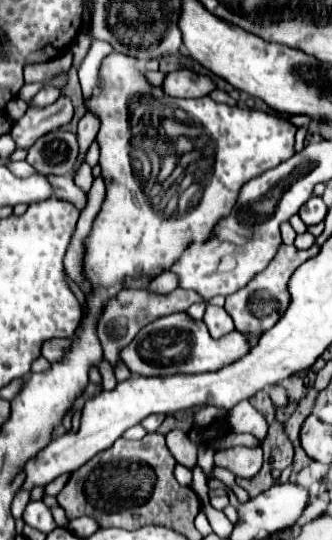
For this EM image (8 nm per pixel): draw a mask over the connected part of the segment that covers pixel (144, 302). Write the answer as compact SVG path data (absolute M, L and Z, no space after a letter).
M177 287L171 293L151 293L149 289L127 289L125 293L119 293L115 299L109 301L109 305L105 305L101 317L99 317L99 327L101 329L101 345L103 345L103 359L107 359L111 365L117 363L119 353L125 345L129 345L129 341L133 341L133 337L149 323L153 323L159 317L177 313L177 311L187 311L193 303L201 303L205 301L201 295L181 289Z

